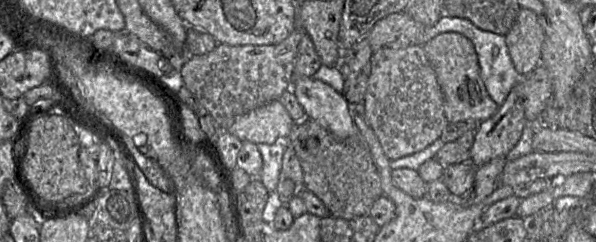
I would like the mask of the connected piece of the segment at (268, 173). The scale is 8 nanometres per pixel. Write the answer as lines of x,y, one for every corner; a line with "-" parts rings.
276,141
273,144
261,143
261,144
257,144
256,146
262,158
262,169
258,177
252,177
252,178
258,178
263,184
264,188
266,188
270,194
269,202
267,204
267,207
265,208
264,215
263,215
263,221
268,222
268,214
270,213
271,206
277,205
276,187
278,183
280,170
281,170
282,157
286,150
286,142

